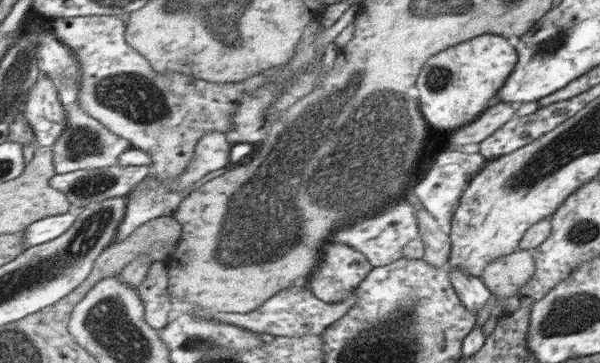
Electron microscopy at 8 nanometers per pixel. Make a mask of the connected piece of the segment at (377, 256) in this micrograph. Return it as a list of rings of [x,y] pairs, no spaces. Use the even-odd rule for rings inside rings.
[[[404,202],[404,204],[388,206],[388,210],[382,210],[380,214],[374,214],[372,218],[362,218],[358,222],[354,222],[352,226],[344,226],[344,230],[338,230],[332,236],[332,242],[350,246],[350,248],[362,252],[368,258],[368,262],[372,264],[372,268],[376,268],[376,266],[386,266],[390,262],[400,260],[402,248],[410,240],[416,240],[418,236],[420,236],[420,230],[418,230],[416,208],[410,206],[408,202]]]

